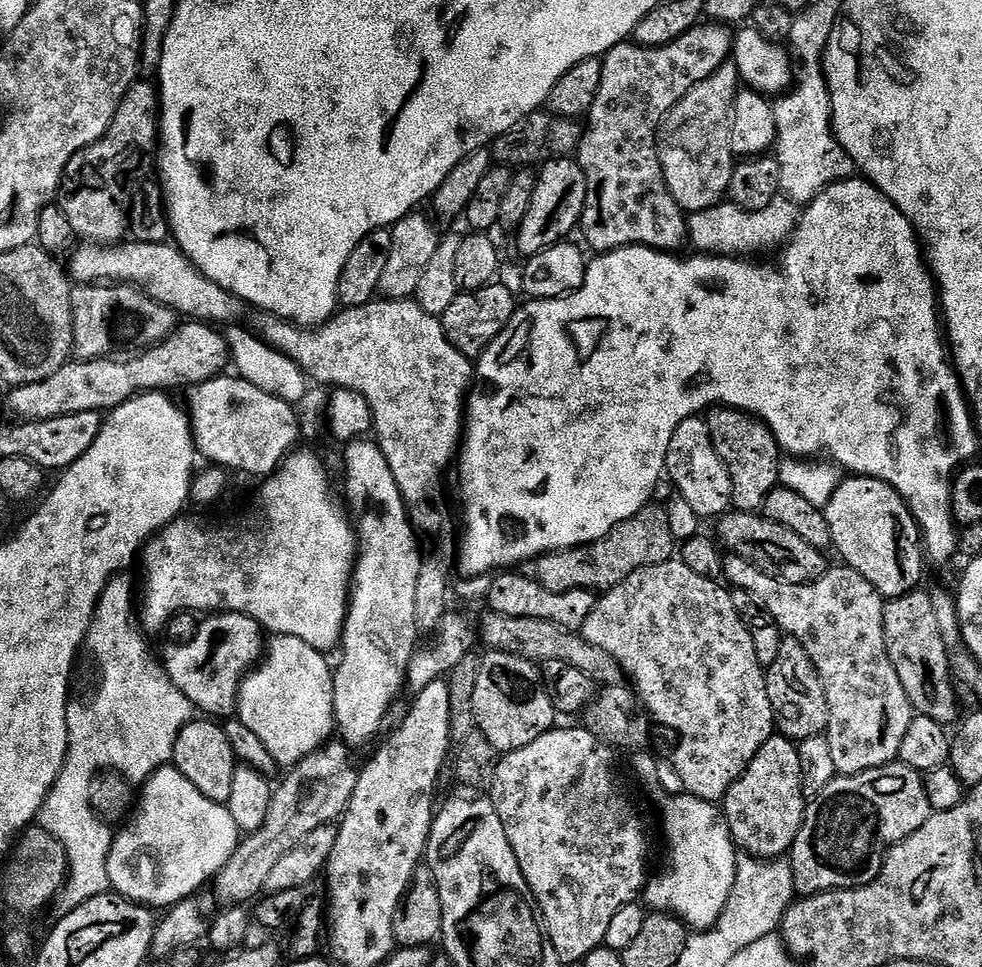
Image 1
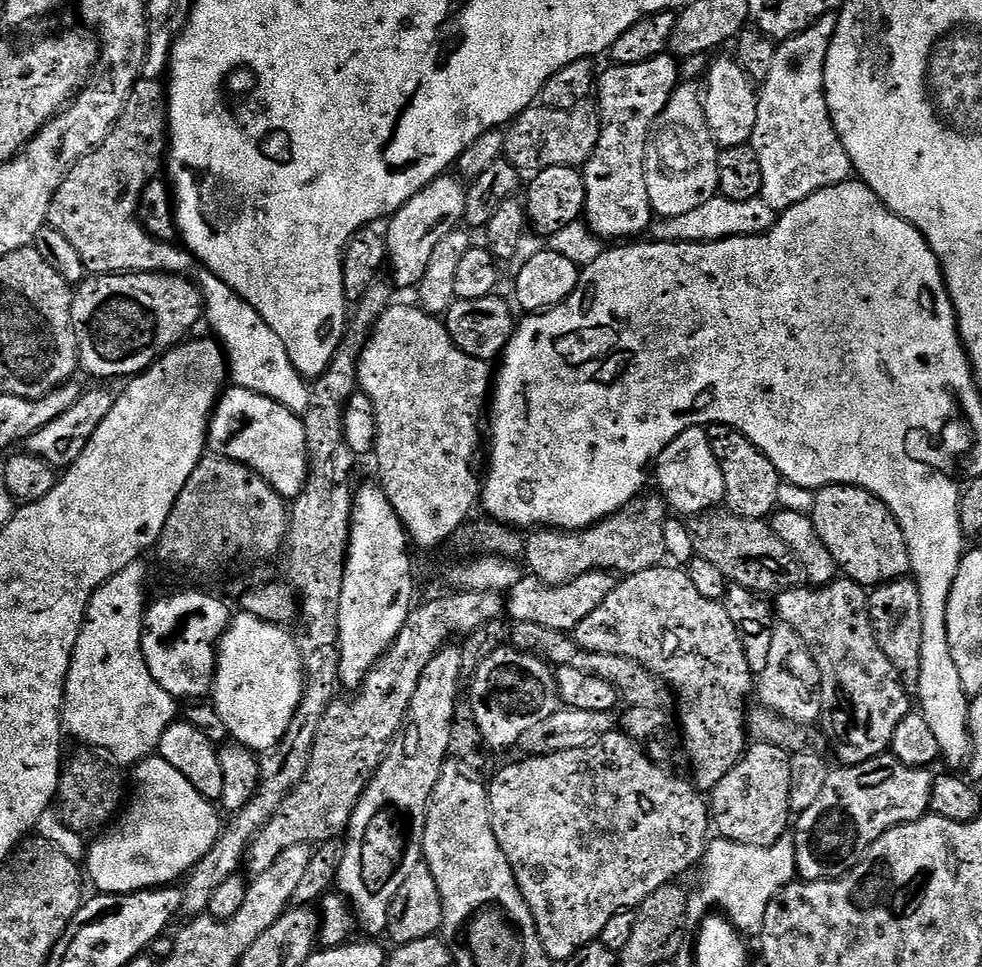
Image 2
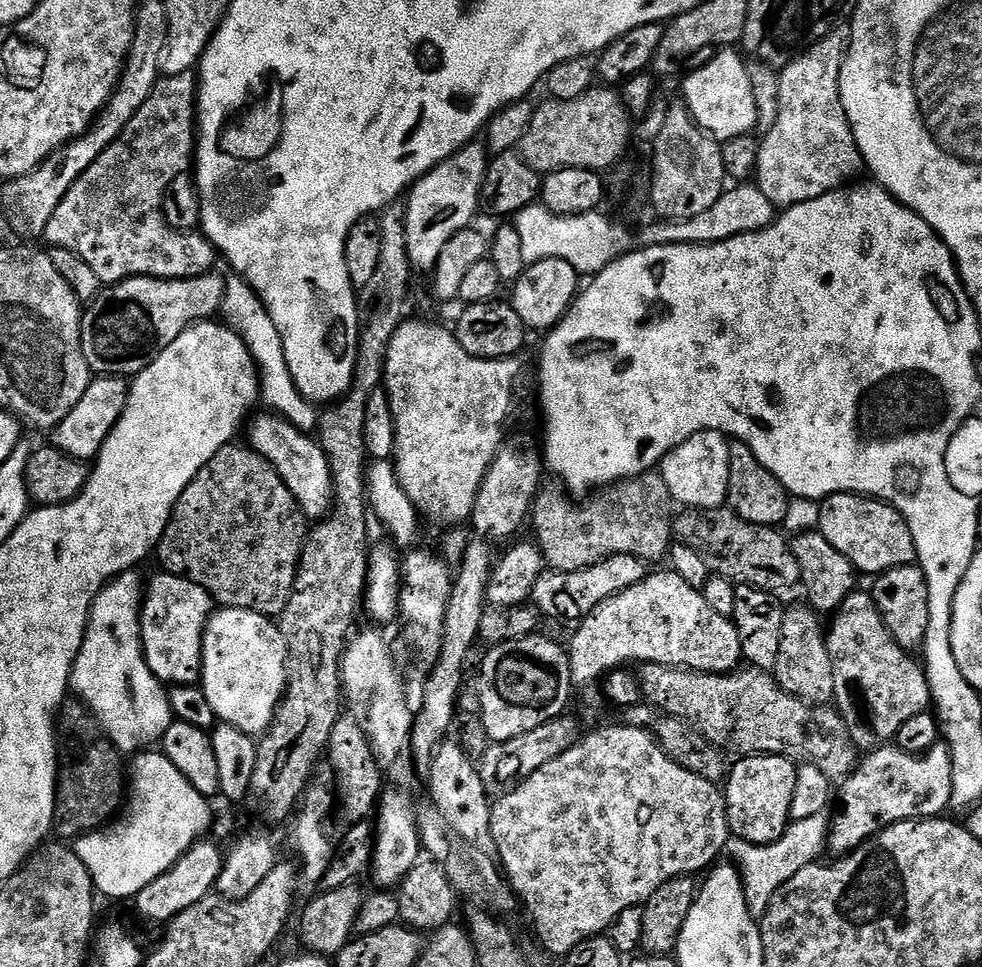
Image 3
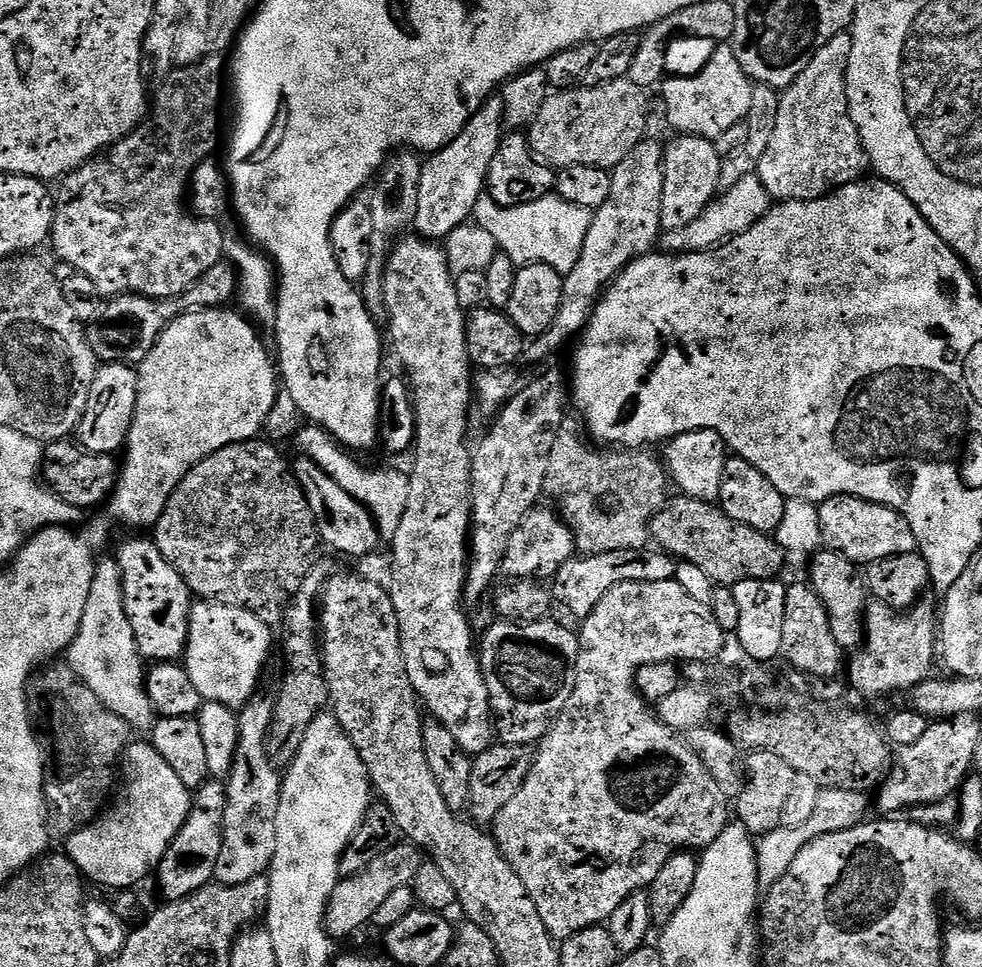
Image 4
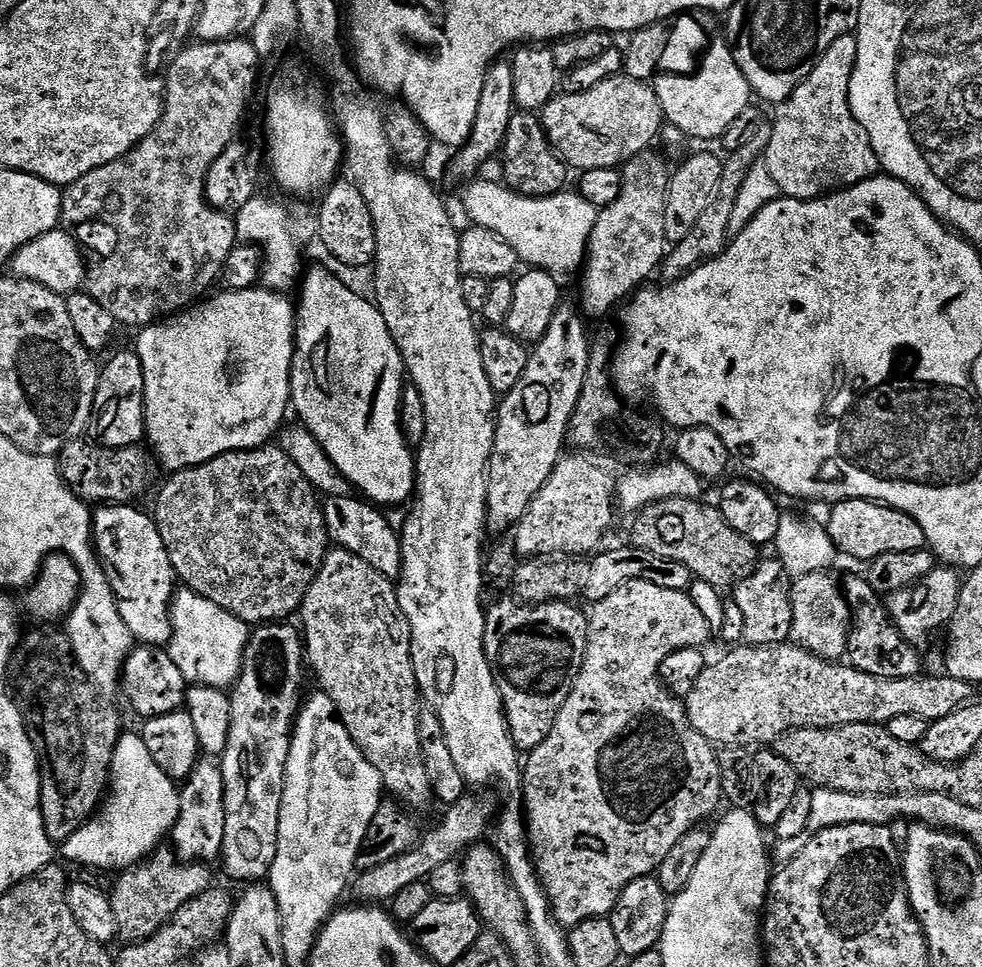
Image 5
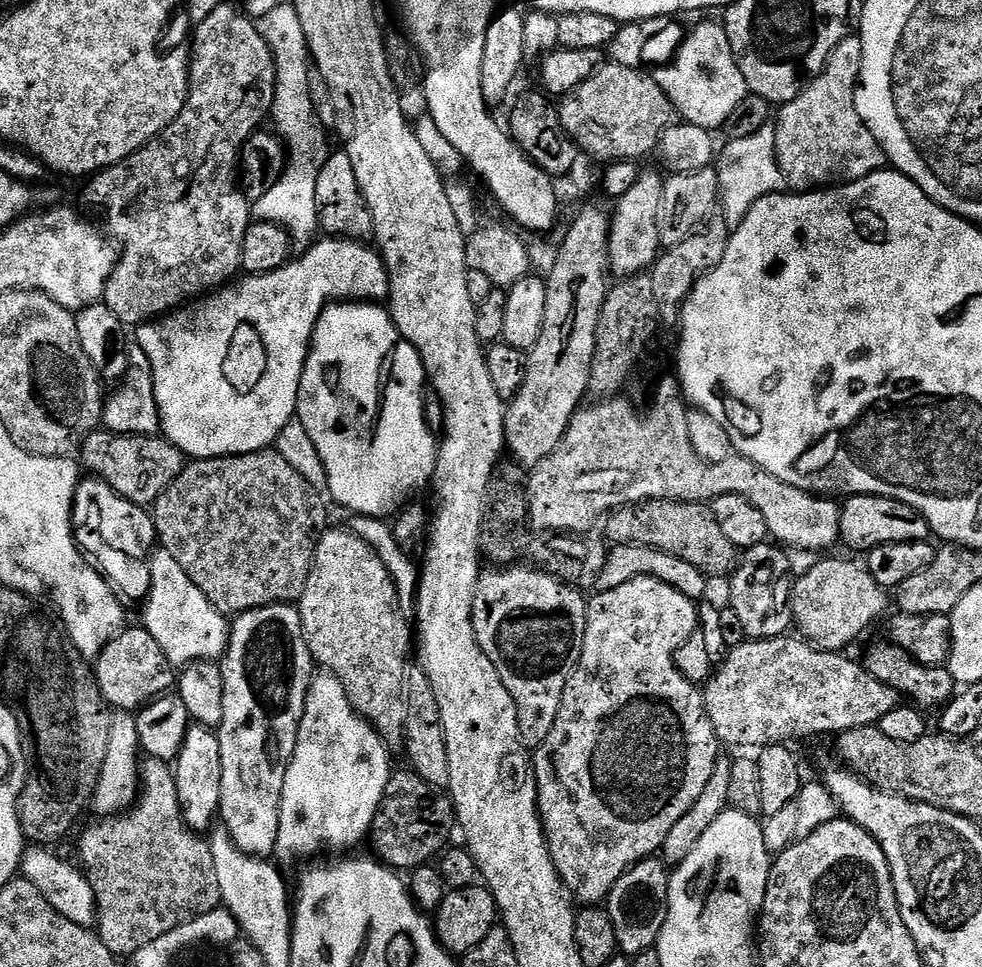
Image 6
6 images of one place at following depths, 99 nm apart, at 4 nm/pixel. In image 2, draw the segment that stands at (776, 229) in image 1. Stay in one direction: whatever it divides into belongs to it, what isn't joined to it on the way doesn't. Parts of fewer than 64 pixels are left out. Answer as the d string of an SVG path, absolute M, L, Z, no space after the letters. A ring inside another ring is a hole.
M722 194L710 198L703 206L697 206L686 214L669 216L653 223L650 236L656 242L679 242L682 244L712 244L731 236L757 236L772 229L778 219L776 209L762 198L755 200L731 200Z

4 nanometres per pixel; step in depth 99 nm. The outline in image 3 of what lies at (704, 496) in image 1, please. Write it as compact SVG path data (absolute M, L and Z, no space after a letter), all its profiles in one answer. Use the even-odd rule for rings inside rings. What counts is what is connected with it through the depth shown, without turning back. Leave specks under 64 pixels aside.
M699 432L682 442L658 465L660 477L670 486L677 505L690 508L723 508L730 490L730 440L723 432Z

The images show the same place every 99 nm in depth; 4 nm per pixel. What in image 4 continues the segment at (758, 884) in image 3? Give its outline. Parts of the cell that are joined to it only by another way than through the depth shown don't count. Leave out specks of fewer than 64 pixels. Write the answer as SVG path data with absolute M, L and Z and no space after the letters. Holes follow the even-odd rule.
M821 788L818 796L818 806L814 814L802 826L783 826L770 830L765 836L755 837L756 869L758 870L758 882L761 889L767 890L775 886L790 870L790 866L800 851L808 844L814 842L820 836L834 834L842 830L850 830L855 824L865 823L868 812L869 797L863 792L854 790L834 790L833 788Z

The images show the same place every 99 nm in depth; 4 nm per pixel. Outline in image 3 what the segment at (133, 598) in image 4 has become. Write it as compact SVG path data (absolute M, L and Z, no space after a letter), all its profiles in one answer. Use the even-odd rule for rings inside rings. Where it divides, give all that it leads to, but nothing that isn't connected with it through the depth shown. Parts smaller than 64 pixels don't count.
M160 570L152 581L147 581L140 609L140 640L144 643L146 662L161 684L200 684L200 673L204 671L204 630L213 611L211 594L184 576Z

